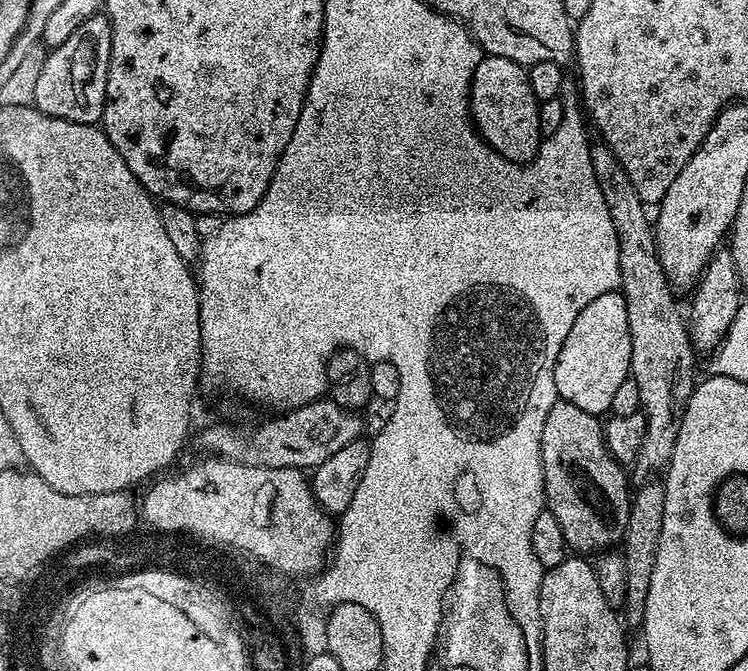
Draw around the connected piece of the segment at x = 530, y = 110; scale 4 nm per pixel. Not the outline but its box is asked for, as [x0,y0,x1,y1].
[468,55,542,164]

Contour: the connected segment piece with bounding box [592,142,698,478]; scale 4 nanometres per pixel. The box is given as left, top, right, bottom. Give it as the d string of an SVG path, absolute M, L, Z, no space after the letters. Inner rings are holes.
M603 142L592 144L592 165L594 174L598 178L598 186L602 190L602 198L606 198L606 210L610 210L610 222L614 222L614 230L618 234L618 250L620 262L620 286L619 291L626 302L626 318L630 322L630 350L632 351L631 379L638 382L638 394L640 395L640 407L646 418L646 434L642 442L642 450L638 454L634 465L634 471L640 478L652 478L655 472L663 473L672 461L674 446L678 438L678 430L682 426L682 418L686 406L692 397L692 389L698 383L696 376L696 357L698 352L692 347L688 336L688 326L685 313L680 313L676 305L674 289L668 283L666 274L660 265L660 259L656 253L656 233L653 221L647 216L646 205L642 198L638 198L638 190L634 190L634 182L622 170L622 162L608 145Z

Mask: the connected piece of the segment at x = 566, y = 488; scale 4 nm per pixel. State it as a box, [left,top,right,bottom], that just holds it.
[542,399,633,554]

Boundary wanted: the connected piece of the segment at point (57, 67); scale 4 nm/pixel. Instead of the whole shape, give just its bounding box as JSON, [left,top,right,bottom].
[34,14,112,125]

